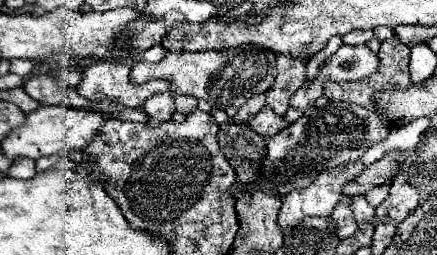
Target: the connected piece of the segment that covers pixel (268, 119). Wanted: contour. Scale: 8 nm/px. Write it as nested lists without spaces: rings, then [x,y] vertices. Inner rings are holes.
[[[265,106],[253,120],[251,120],[251,128],[255,128],[263,138],[267,136],[275,136],[281,130],[285,130],[289,126],[289,122],[285,120],[285,116],[275,114],[269,106]]]

